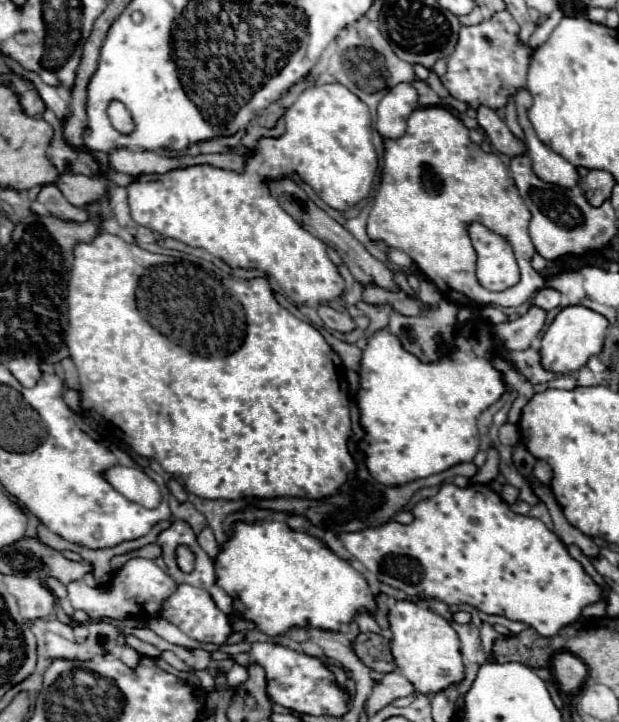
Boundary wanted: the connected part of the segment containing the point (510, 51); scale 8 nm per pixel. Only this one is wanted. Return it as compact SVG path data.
M505 10L493 14L475 26L461 26L459 42L451 58L447 60L447 72L441 78L449 94L471 108L489 106L493 110L505 108L507 100L517 90L527 86L527 70L533 48L519 40L519 24Z

